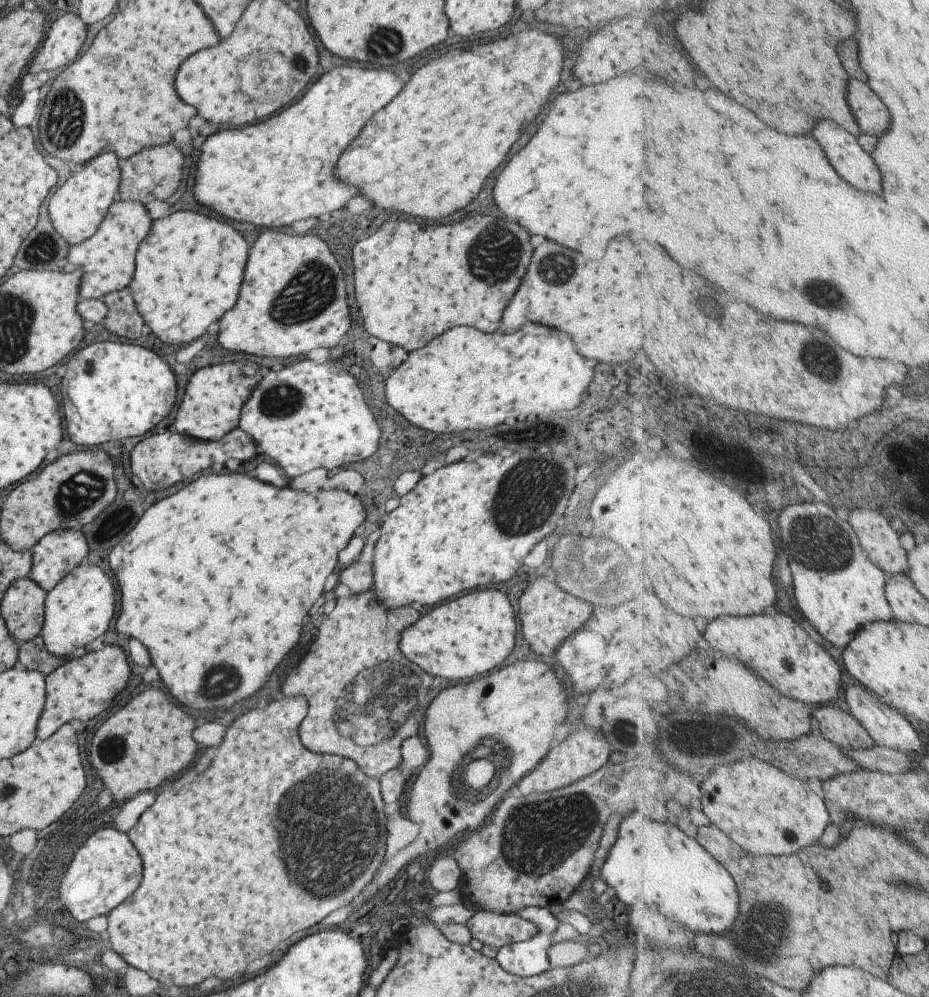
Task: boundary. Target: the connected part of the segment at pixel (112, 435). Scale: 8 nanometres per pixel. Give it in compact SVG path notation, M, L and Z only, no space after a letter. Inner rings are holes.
M96 342L75 352L59 380L65 430L79 446L99 446L143 436L163 420L175 402L176 378L165 360L135 344Z

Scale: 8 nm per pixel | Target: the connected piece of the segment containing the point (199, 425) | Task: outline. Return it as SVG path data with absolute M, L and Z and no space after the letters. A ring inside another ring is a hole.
M250 360L215 364L198 369L187 382L171 428L198 440L217 441L238 427L240 411L264 372Z

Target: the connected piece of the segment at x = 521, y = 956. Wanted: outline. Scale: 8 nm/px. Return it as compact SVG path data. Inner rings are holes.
M545 912L539 924L539 932L533 938L498 949L495 960L499 968L508 974L525 978L532 978L550 969L546 953L551 945L551 934L557 925L557 920Z

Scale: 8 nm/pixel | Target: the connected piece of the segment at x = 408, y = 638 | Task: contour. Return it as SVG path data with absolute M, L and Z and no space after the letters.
M483 588L469 592L469 596L463 598L459 596L445 604L439 604L425 616L420 616L415 624L411 624L400 633L398 648L405 660L409 660L431 677L467 682L497 668L511 652L513 644L515 644L515 620L507 596L495 588Z

